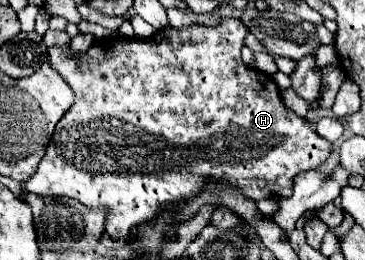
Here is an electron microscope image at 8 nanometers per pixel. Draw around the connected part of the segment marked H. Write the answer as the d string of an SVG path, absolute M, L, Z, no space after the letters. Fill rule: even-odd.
M225 18L219 26L213 26L213 28L211 26L197 26L197 24L189 26L189 28L183 28L183 30L167 28L163 32L159 32L151 40L127 40L127 38L119 38L119 36L103 38L103 40L97 40L83 54L71 52L69 46L65 46L65 48L51 46L49 48L49 64L51 64L51 68L55 68L63 76L63 80L75 92L75 104L65 112L65 116L55 126L51 144L47 146L47 152L45 152L43 160L39 162L39 168L33 174L33 178L29 178L23 184L23 190L25 192L33 192L37 196L73 198L73 200L81 202L83 206L87 206L87 208L103 208L103 210L107 210L105 232L111 236L111 240L127 240L131 236L131 232L135 230L135 226L155 218L159 208L163 208L167 204L187 202L191 196L201 194L211 182L221 182L221 184L227 182L227 184L235 186L237 190L243 190L243 194L247 194L247 198L251 198L255 202L261 200L261 198L289 198L291 192L293 192L293 178L299 172L313 170L319 164L323 164L329 158L331 144L327 140L323 140L311 128L311 124L305 118L301 118L293 110L285 108L285 104L281 100L281 90L277 88L277 84L275 84L275 80L271 76L267 76L267 74L263 74L259 70L253 70L253 68L243 64L241 48L245 46L245 36L247 36L247 28L239 20ZM103 118L117 118L121 122L133 124L139 130L119 130L119 128L109 128L109 126L93 126L93 122L103 120Z

